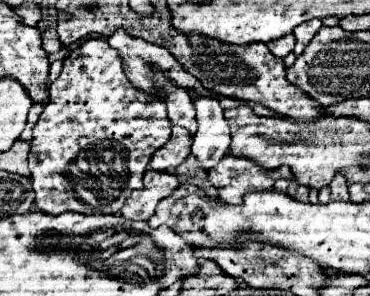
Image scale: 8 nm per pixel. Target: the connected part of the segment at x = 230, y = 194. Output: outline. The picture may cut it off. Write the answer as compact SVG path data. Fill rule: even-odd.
M225 155L217 167L209 171L209 181L219 191L223 203L243 203L243 195L251 191L271 191L277 179L293 179L289 167L265 171L249 159Z

